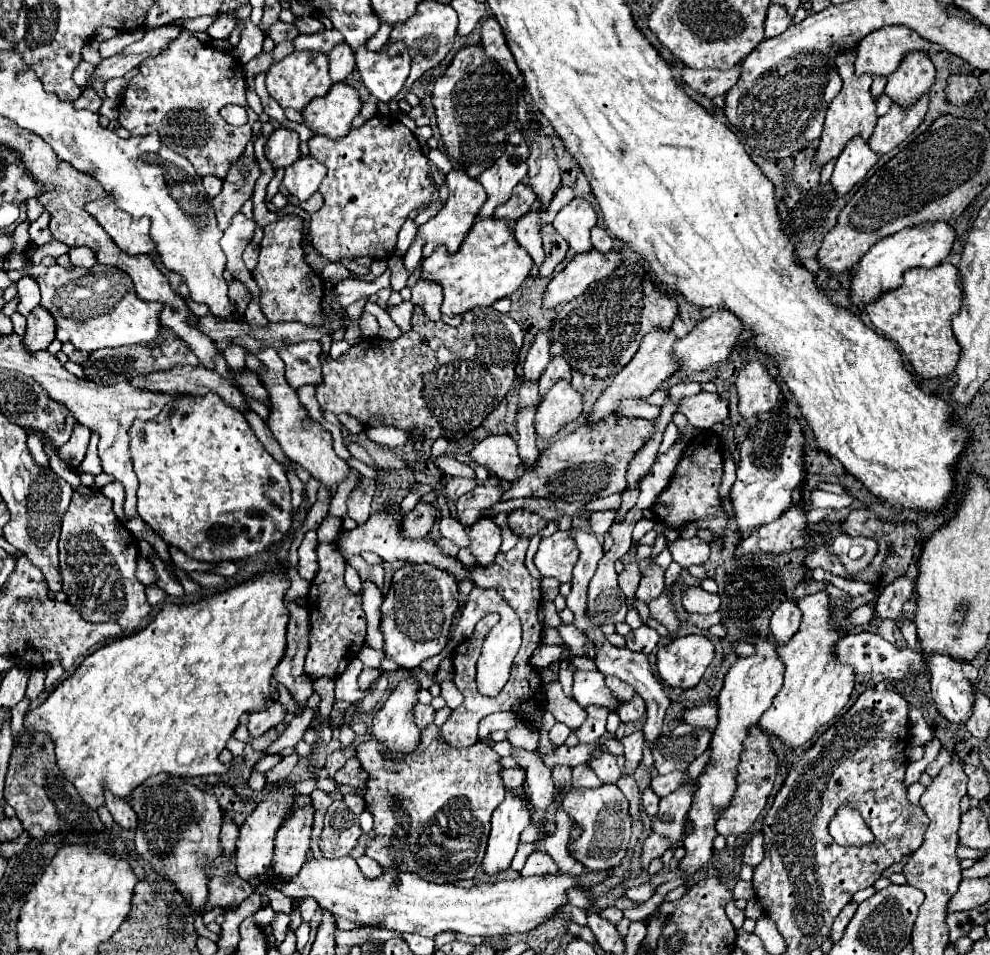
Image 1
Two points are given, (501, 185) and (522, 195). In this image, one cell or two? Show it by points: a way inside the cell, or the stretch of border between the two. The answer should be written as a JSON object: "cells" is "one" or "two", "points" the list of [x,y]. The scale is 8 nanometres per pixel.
{"cells":"two","points":[[492,218],[495,209],[499,208],[499,205],[502,205],[504,202],[507,202],[508,198],[511,197],[513,189],[520,182],[525,181]]}

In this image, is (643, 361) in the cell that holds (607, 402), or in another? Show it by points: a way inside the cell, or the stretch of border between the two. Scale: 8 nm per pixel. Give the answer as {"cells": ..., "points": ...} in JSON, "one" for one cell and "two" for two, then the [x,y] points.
{"cells":"one","points":[[629,383]]}

